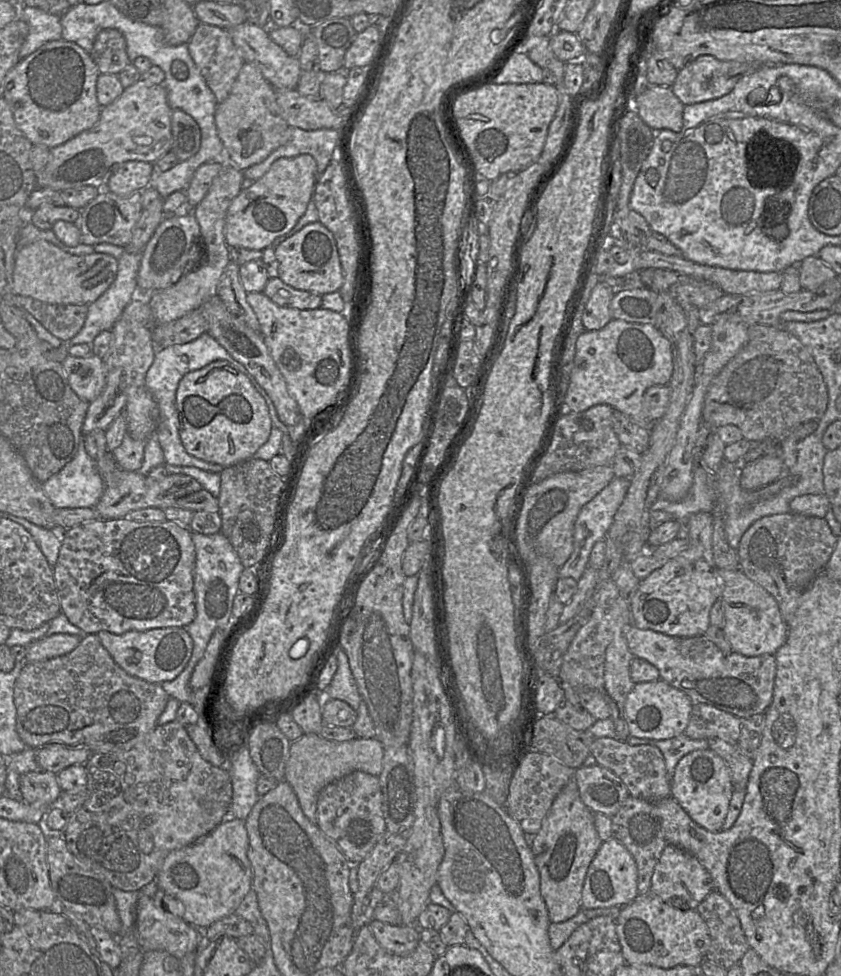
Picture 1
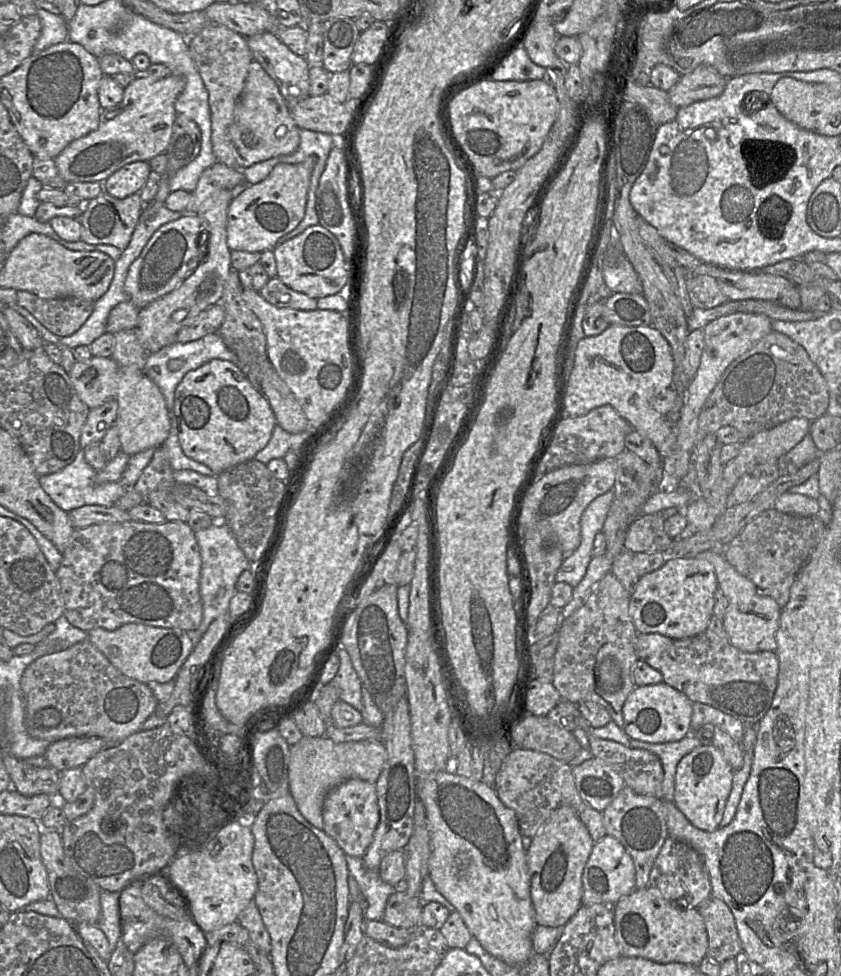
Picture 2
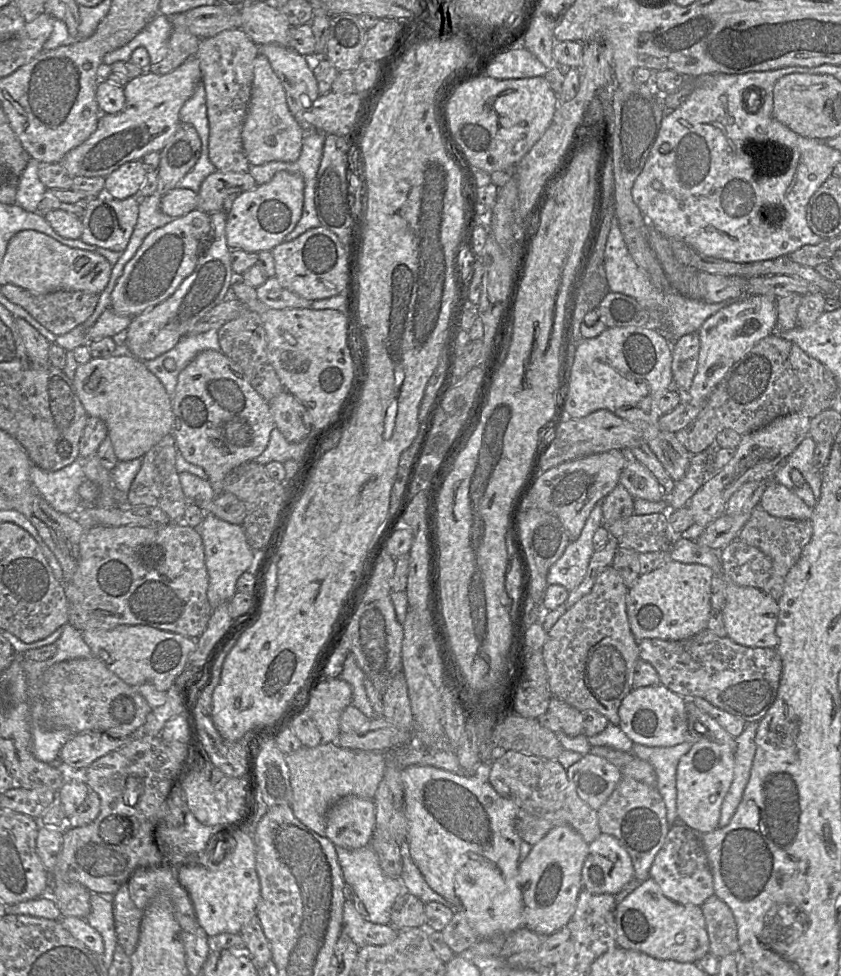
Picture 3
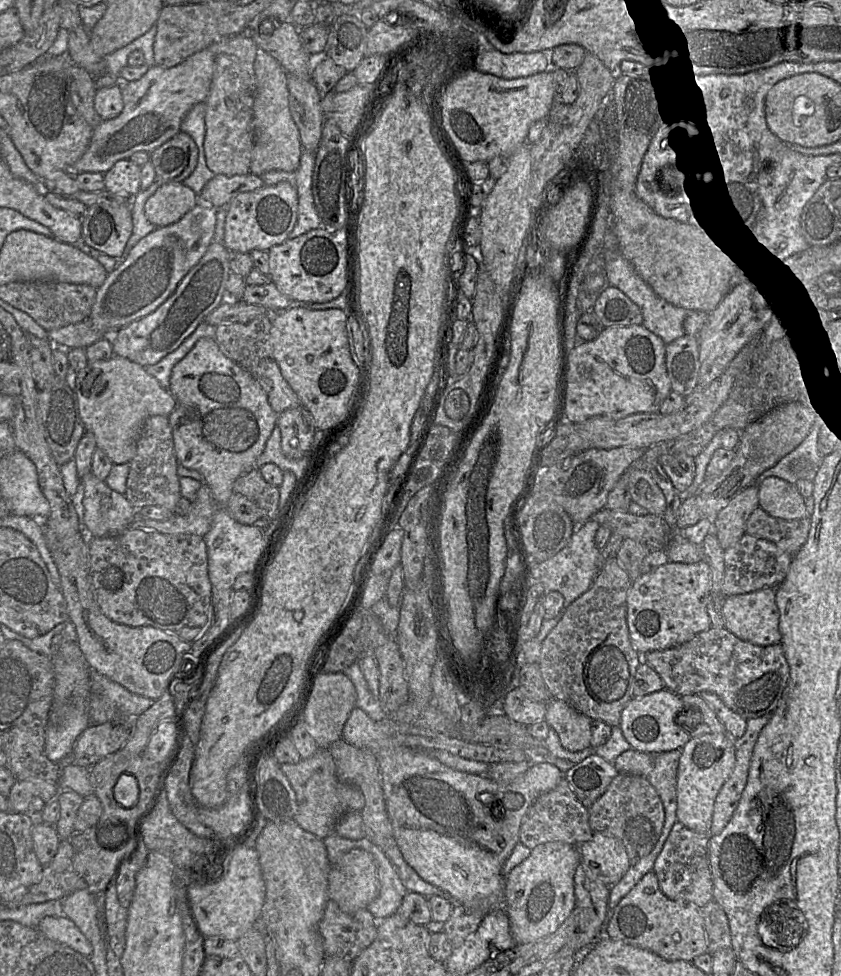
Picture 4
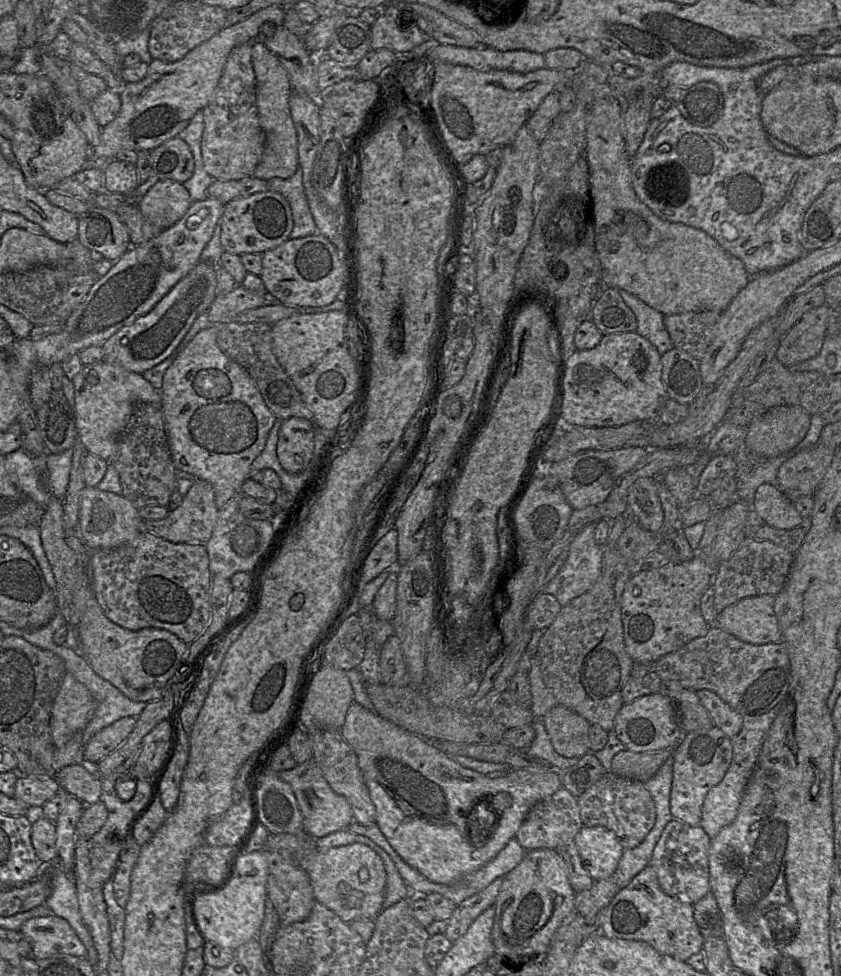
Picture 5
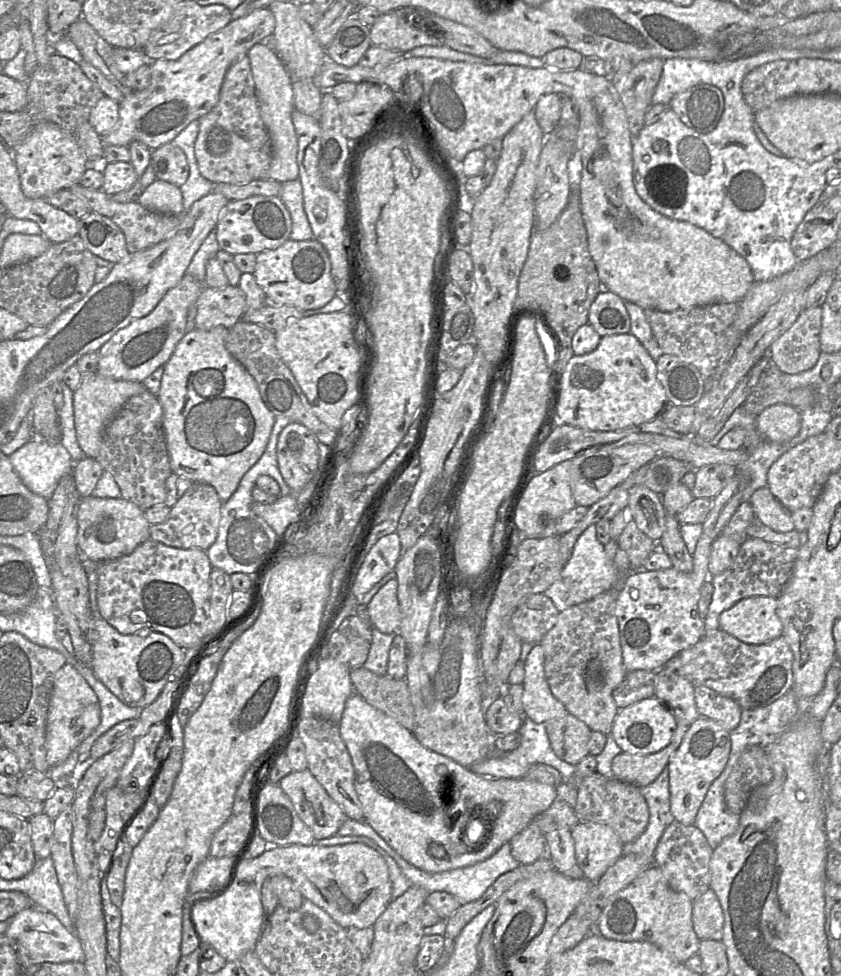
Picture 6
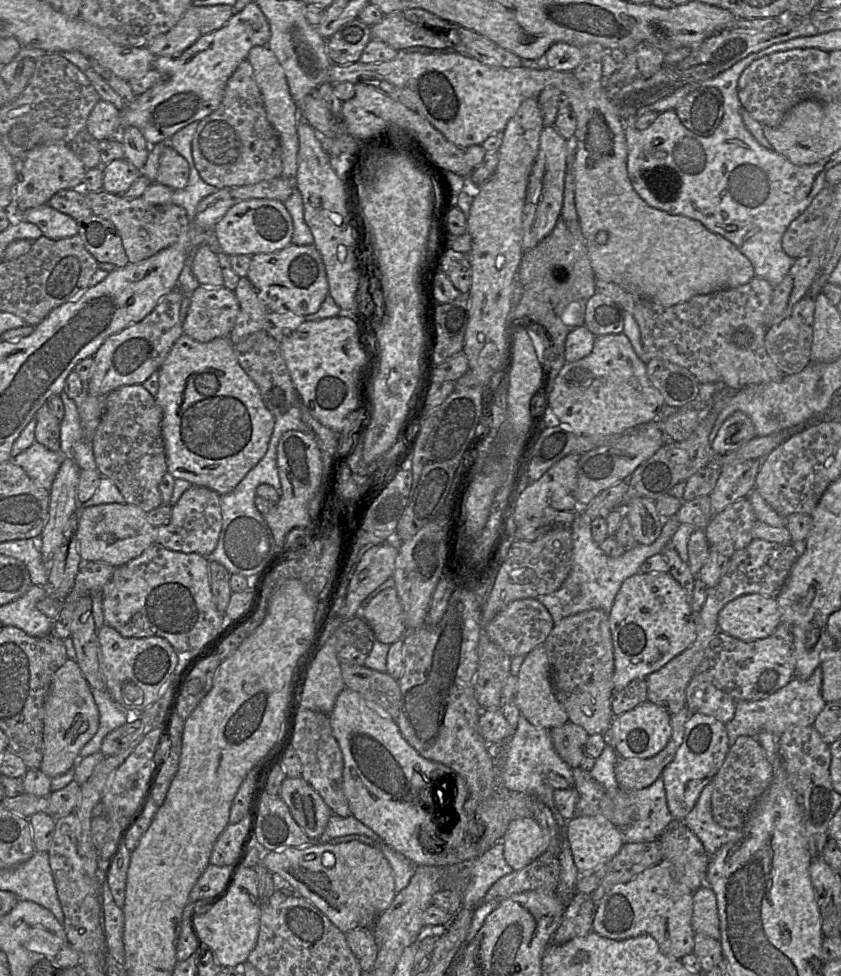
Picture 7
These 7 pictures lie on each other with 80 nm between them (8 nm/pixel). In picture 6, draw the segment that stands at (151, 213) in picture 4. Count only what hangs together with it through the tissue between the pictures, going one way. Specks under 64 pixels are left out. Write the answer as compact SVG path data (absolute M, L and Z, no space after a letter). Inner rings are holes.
M158 179L145 188L137 202L144 208L161 214L184 213L180 187Z

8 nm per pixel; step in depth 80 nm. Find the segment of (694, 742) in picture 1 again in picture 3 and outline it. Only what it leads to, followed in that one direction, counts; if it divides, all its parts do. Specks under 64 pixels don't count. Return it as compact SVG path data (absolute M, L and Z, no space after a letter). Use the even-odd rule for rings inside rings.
M685 741L672 747L650 747L633 743L631 753L649 762L657 776L656 788L659 791L665 807L666 818L670 827L678 823L676 774L680 759L691 749L696 741Z

